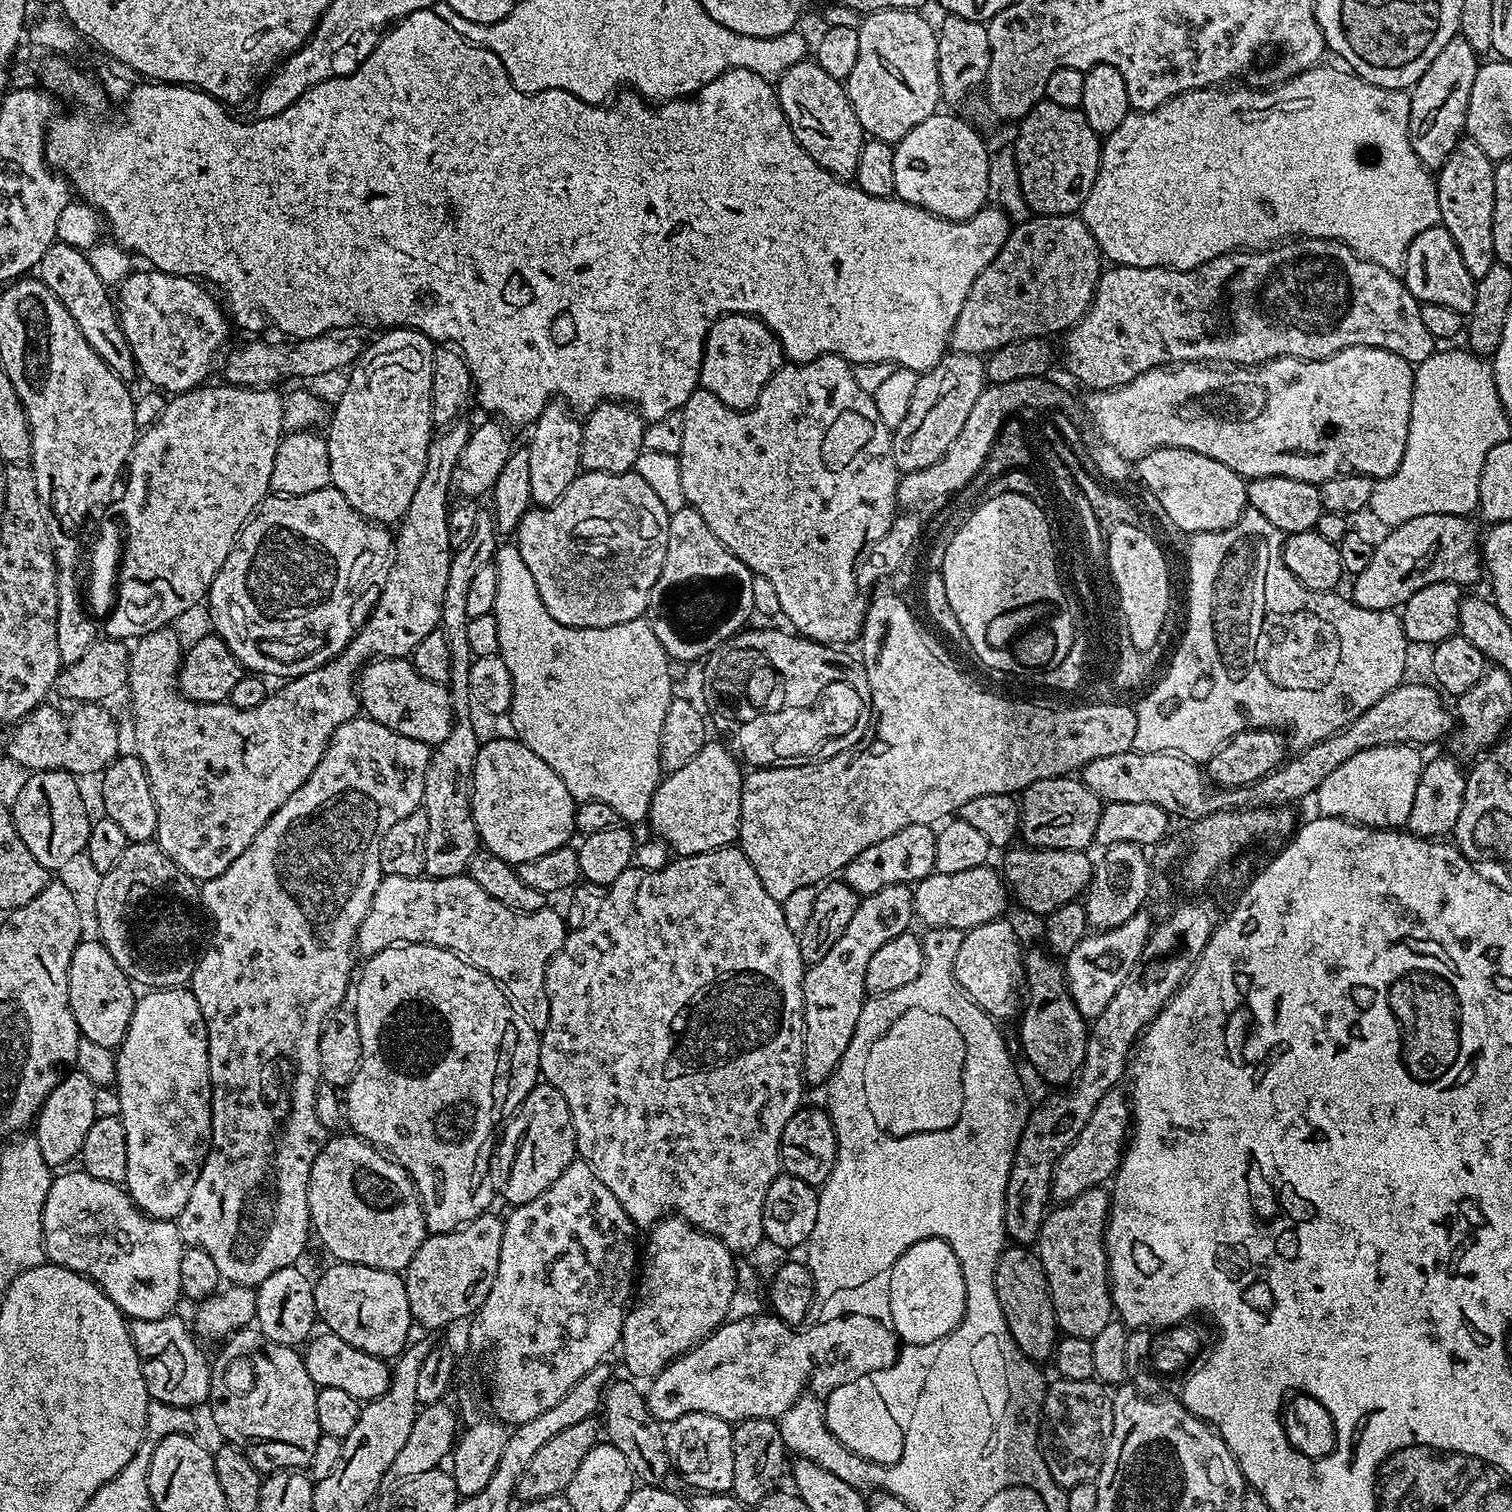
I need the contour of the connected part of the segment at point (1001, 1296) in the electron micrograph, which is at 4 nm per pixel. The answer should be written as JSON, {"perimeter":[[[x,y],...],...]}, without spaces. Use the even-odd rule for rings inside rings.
{"perimeter":[[[1024,1246],[1005,1247],[996,1263],[994,1286],[998,1302],[1002,1306],[1002,1314],[1016,1345],[1033,1362],[1048,1360],[1056,1350],[1058,1329],[1054,1306],[1048,1293],[1046,1274],[1042,1270],[1039,1255]]]}

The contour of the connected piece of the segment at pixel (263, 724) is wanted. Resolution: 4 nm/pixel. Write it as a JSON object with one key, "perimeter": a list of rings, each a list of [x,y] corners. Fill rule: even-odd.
{"perimeter":[[[453,422],[443,430],[437,431],[432,437],[428,453],[426,454],[426,470],[422,470],[422,479],[418,481],[418,490],[414,490],[414,498],[410,502],[410,510],[406,510],[403,520],[399,521],[398,529],[394,536],[394,551],[390,557],[391,564],[389,566],[388,577],[384,579],[383,588],[380,592],[380,597],[377,598],[373,610],[368,615],[368,619],[361,625],[359,631],[353,635],[353,638],[344,651],[336,657],[335,660],[330,660],[328,663],[315,668],[313,672],[307,672],[301,676],[291,677],[280,689],[273,691],[266,697],[261,704],[254,706],[250,710],[238,710],[230,702],[221,702],[218,704],[198,704],[194,700],[187,700],[185,696],[181,696],[178,687],[178,668],[175,663],[182,656],[182,644],[180,648],[179,631],[173,630],[171,627],[154,630],[152,633],[146,633],[137,639],[131,645],[130,655],[128,658],[128,683],[126,685],[126,693],[132,699],[132,732],[136,735],[135,755],[140,757],[140,761],[144,763],[144,769],[148,775],[150,782],[150,790],[154,798],[154,806],[158,814],[158,822],[156,823],[155,843],[160,845],[161,850],[168,855],[176,863],[177,868],[181,868],[188,876],[192,877],[197,882],[205,880],[213,880],[222,875],[227,868],[232,865],[234,858],[238,858],[246,850],[246,846],[250,846],[250,842],[254,842],[254,838],[258,834],[258,830],[262,830],[262,826],[266,826],[266,822],[278,809],[286,802],[286,798],[290,798],[290,794],[294,794],[294,790],[298,790],[306,782],[306,778],[310,778],[310,774],[314,774],[314,766],[318,766],[318,762],[322,758],[322,754],[328,749],[328,743],[332,740],[334,730],[338,730],[338,726],[342,726],[347,720],[353,719],[358,712],[358,692],[354,687],[354,681],[357,679],[361,668],[370,660],[377,658],[408,658],[411,657],[415,647],[431,632],[437,631],[441,627],[441,616],[443,614],[443,596],[446,594],[446,578],[450,574],[450,562],[454,549],[450,544],[450,534],[448,533],[448,515],[450,511],[450,503],[448,504],[448,496],[452,492],[452,475],[454,474],[454,466],[458,462],[458,454],[462,454],[462,446],[466,446],[468,441],[469,425],[460,424],[461,422]]]}

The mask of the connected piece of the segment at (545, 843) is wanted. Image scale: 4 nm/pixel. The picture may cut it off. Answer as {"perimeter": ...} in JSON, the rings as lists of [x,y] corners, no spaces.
{"perimeter":[[[515,738],[509,740],[488,740],[479,745],[471,778],[471,808],[473,822],[476,824],[479,843],[492,855],[505,860],[507,864],[517,865],[542,858],[550,850],[558,850],[569,843],[574,836],[574,814],[577,800],[566,790],[566,782],[534,754],[525,744]]]}

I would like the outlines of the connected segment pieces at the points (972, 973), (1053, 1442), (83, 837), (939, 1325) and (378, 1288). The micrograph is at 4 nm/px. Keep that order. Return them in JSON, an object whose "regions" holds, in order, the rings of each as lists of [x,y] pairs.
{"regions":[[[[997,918],[982,926],[969,928],[959,944],[957,957],[954,958],[954,976],[956,984],[992,1019],[1003,1022],[1008,1018],[1015,1019],[1022,1006],[1020,981],[1023,977],[1022,947],[1020,948],[1013,926],[1007,919]]],[[[1063,1378],[1049,1383],[1045,1389],[1043,1410],[1040,1412],[1039,1446],[1043,1461],[1057,1485],[1067,1490],[1074,1485],[1091,1483],[1099,1475],[1105,1446],[1113,1432],[1113,1402],[1107,1387],[1095,1379],[1072,1381]]],[[[32,772],[15,793],[16,801],[11,801],[12,820],[24,848],[38,858],[43,868],[64,868],[79,852],[81,855],[87,849],[92,820],[76,780],[71,772]]],[[[922,1240],[903,1260],[895,1260],[890,1302],[900,1332],[918,1345],[929,1345],[936,1336],[964,1319],[966,1290],[961,1264],[945,1240]]],[[[332,1262],[314,1284],[316,1290],[316,1314],[331,1335],[342,1338],[350,1346],[371,1356],[395,1358],[407,1348],[407,1332],[414,1323],[410,1310],[410,1298],[406,1298],[406,1286],[400,1272],[387,1272],[361,1264]]]]}

